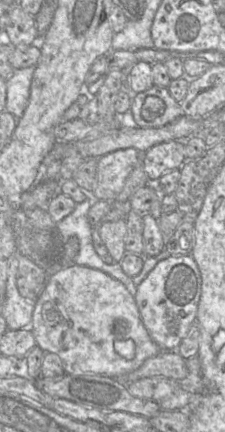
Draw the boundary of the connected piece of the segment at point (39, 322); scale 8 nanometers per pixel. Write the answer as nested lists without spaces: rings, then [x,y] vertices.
[[[78,265],[49,273],[32,314],[31,331],[37,346],[60,357],[68,375],[95,374],[118,378],[138,369],[146,359],[162,351],[144,327],[135,298],[125,285],[102,271]]]

